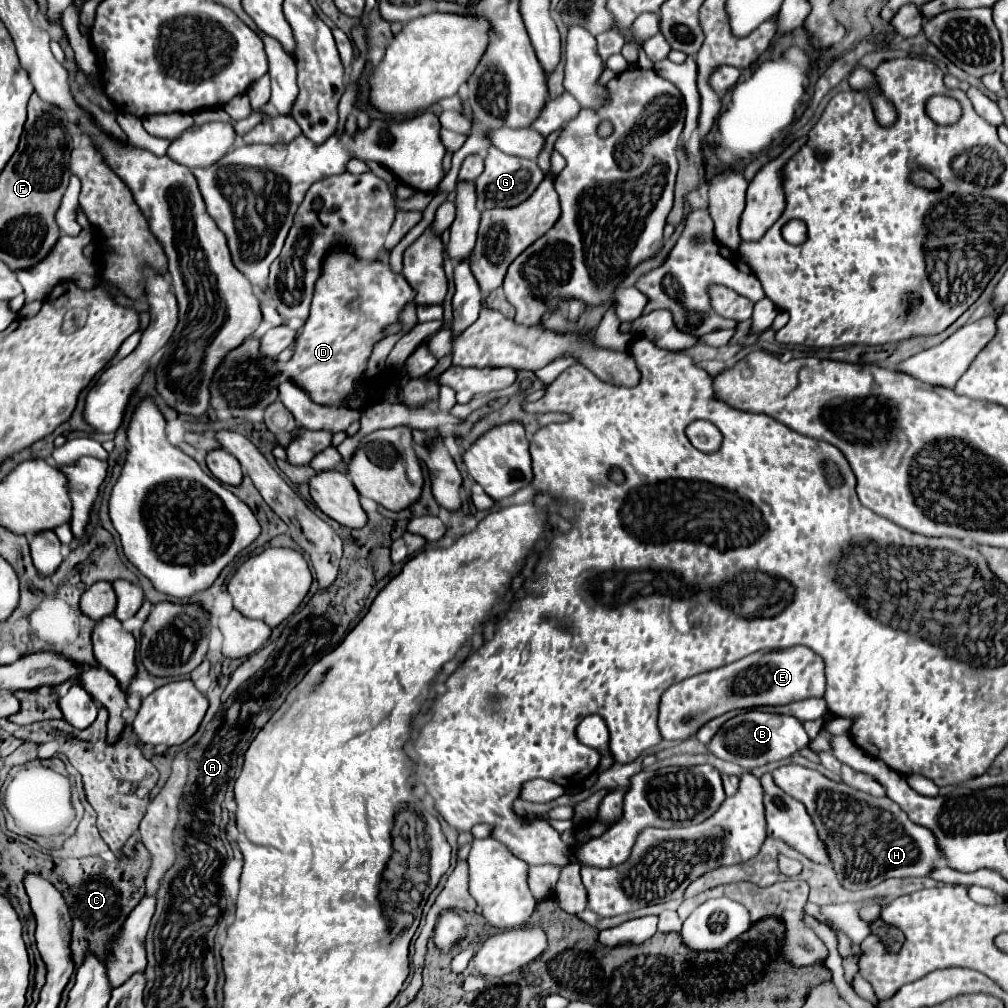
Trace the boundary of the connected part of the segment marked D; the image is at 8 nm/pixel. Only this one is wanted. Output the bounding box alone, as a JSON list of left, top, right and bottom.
[279,248,415,408]

